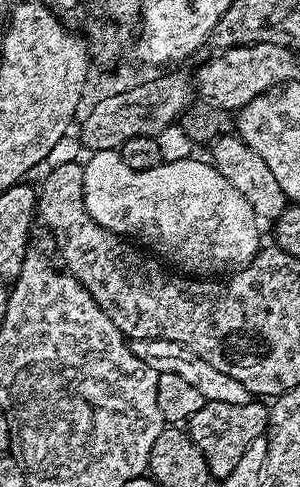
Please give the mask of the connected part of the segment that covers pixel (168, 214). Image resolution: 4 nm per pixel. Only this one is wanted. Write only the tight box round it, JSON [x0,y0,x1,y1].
[82,150,260,276]

